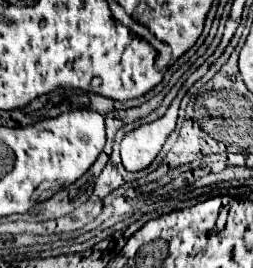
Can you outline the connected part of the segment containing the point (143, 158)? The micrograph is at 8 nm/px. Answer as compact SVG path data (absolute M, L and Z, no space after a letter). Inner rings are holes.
M208 59L200 69L196 69L194 75L190 75L184 81L182 89L178 91L176 99L172 101L172 105L168 107L168 111L166 111L164 117L160 117L160 119L156 119L152 123L140 125L138 129L134 129L128 135L124 135L124 139L122 139L122 165L128 171L142 171L142 169L146 169L154 161L154 157L162 149L166 137L174 131L176 117L178 117L178 105L180 105L184 93L188 91L188 87L192 83L196 83L208 71L210 63L212 61Z

